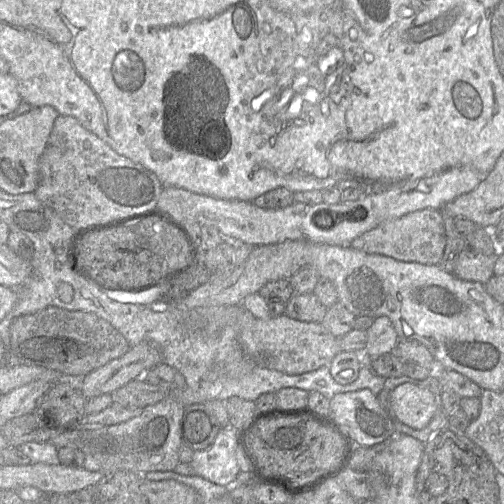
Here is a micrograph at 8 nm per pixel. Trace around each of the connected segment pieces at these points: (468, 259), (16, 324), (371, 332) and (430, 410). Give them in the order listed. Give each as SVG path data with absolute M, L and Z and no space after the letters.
M462 250L458 255L456 266L452 272L457 278L465 281L486 284L494 275L493 268L497 255L483 255Z
M48 306L17 317L10 327L10 350L21 364L36 365L82 378L127 353L128 341L110 323L94 313Z
M386 316L378 317L367 330L366 355L374 358L391 353L398 342L399 337L390 319Z
M410 383L401 384L392 391L390 405L395 417L415 430L428 426L437 411L433 393Z

